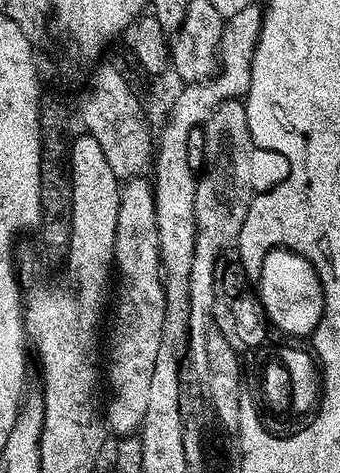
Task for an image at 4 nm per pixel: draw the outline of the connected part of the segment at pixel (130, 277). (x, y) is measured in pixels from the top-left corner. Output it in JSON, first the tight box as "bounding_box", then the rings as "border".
{"bounding_box":[104,177,166,436],"border":[[[145,177],[129,179],[121,187],[120,212],[116,216],[116,244],[114,245],[114,270],[118,299],[114,302],[114,327],[110,330],[110,399],[104,402],[104,422],[114,436],[130,436],[141,427],[148,412],[148,396],[152,396],[152,376],[158,367],[158,355],[163,353],[164,312],[166,291],[160,273],[158,257],[158,229],[154,188]]]}

